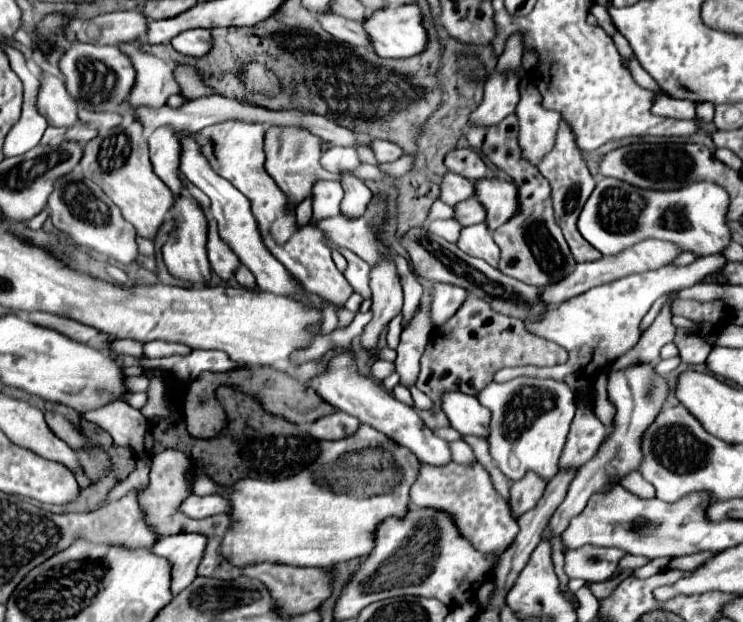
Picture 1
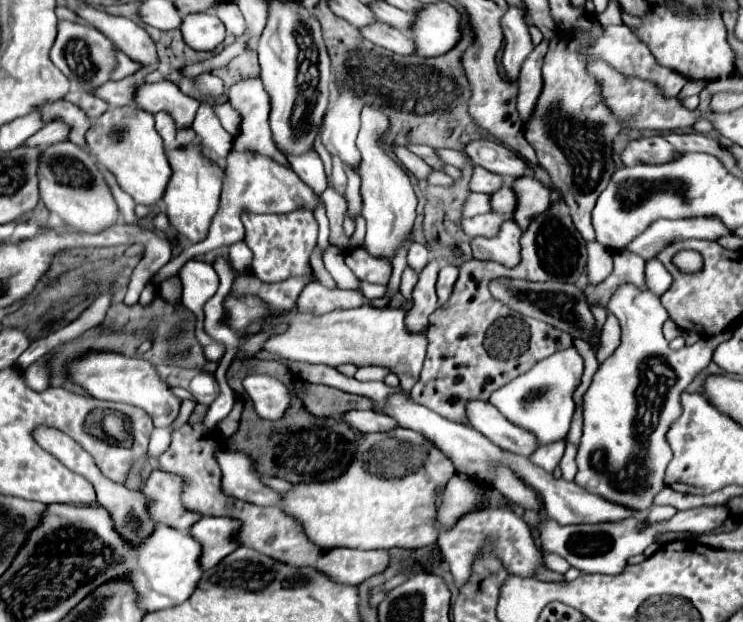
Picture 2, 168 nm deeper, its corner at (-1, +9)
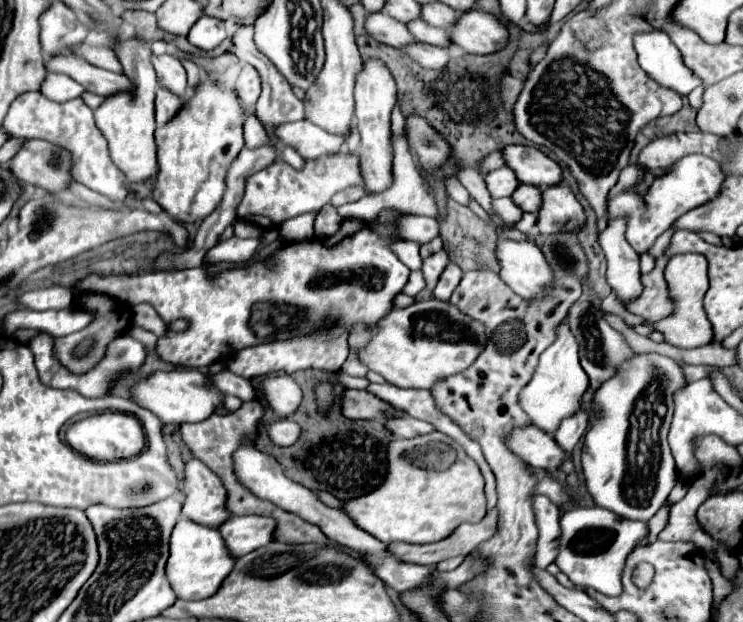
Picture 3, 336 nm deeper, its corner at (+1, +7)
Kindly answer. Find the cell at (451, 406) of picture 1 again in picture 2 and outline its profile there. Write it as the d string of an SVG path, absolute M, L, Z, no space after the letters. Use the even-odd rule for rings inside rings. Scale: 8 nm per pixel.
M468 402L468 418L474 430L482 432L488 440L504 450L512 450L520 456L530 456L538 448L538 440L530 430L512 424L490 402Z

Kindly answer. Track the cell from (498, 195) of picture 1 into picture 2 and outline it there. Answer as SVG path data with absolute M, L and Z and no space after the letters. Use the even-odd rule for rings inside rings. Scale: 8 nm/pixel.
M524 176L524 178L514 180L512 188L516 190L516 196L520 198L520 206L514 212L514 220L516 220L516 224L522 226L522 230L526 230L530 226L530 222L540 212L550 208L552 188L532 176Z

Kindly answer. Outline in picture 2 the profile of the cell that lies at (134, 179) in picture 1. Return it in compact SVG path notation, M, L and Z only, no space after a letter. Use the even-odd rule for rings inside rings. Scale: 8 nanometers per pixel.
M122 106L106 110L94 120L92 128L86 132L86 142L90 154L116 176L120 188L128 192L136 204L152 206L156 204L170 180L170 164L166 160L164 144L154 128L152 112L140 110L136 106Z

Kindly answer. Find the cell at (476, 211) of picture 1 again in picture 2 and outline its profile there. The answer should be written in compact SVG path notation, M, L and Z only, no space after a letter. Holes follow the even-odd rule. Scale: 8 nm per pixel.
M504 184L496 194L492 194L492 206L496 212L514 212L516 210L516 194L512 186Z

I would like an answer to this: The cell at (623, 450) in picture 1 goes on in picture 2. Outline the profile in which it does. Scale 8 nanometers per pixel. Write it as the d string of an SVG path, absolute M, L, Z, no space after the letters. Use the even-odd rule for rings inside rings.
M620 284L618 290L614 290L608 302L608 312L612 312L620 320L622 344L614 350L612 356L608 356L600 364L588 392L584 394L584 434L576 454L578 474L574 482L584 486L588 492L602 496L608 502L616 502L624 508L644 512L650 510L650 506L654 504L654 496L662 488L666 488L664 474L668 462L672 460L672 450L668 446L666 432L682 414L680 394L712 362L716 346L724 342L726 336L702 338L694 346L670 350L666 338L662 336L662 322L668 320L668 312L664 310L660 298L654 292L638 290L634 284Z

